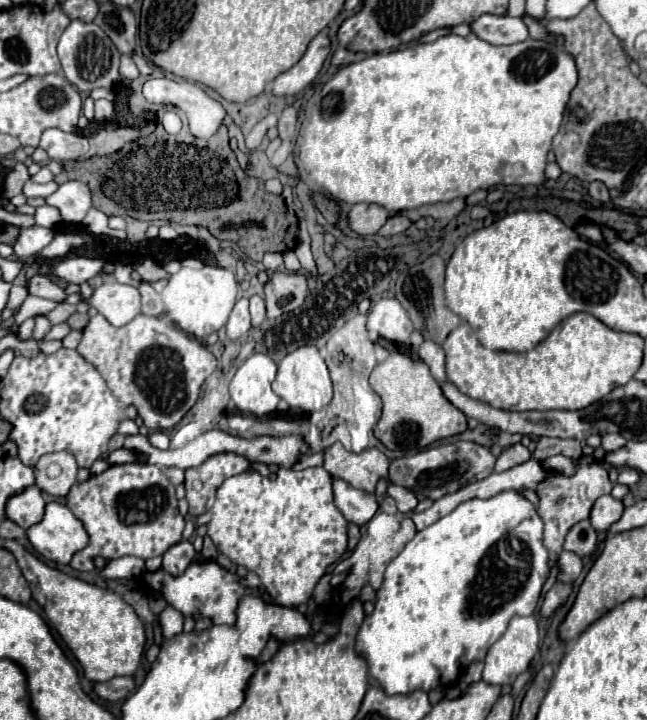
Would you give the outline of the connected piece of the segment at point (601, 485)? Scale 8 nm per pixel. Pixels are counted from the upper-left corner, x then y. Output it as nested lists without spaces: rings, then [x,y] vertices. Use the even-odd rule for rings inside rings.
[[[582,455],[578,459],[578,471],[572,477],[566,477],[560,473],[550,473],[550,475],[546,475],[546,479],[542,479],[536,485],[534,491],[540,499],[538,515],[544,521],[544,547],[550,551],[550,559],[554,561],[562,553],[566,533],[578,521],[590,517],[594,501],[612,491],[612,481],[608,479],[608,471],[604,465],[598,465],[592,455]]]

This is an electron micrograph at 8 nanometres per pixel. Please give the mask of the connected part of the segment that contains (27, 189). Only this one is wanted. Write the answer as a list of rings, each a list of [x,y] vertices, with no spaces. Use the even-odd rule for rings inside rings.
[[[28,180],[23,187],[23,194],[26,198],[46,198],[58,189],[58,184],[52,180],[46,184],[37,184]]]

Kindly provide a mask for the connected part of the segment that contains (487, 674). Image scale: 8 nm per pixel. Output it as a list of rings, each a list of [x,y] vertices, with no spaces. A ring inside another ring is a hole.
[[[514,617],[506,629],[506,633],[488,649],[488,655],[484,659],[484,671],[482,681],[488,685],[512,685],[514,679],[524,673],[532,661],[532,657],[538,653],[538,621],[536,617]]]

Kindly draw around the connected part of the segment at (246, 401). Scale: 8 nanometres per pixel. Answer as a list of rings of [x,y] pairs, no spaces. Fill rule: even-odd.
[[[262,353],[248,357],[230,381],[230,397],[238,411],[254,417],[264,417],[276,411],[280,397],[272,391],[276,363]]]

